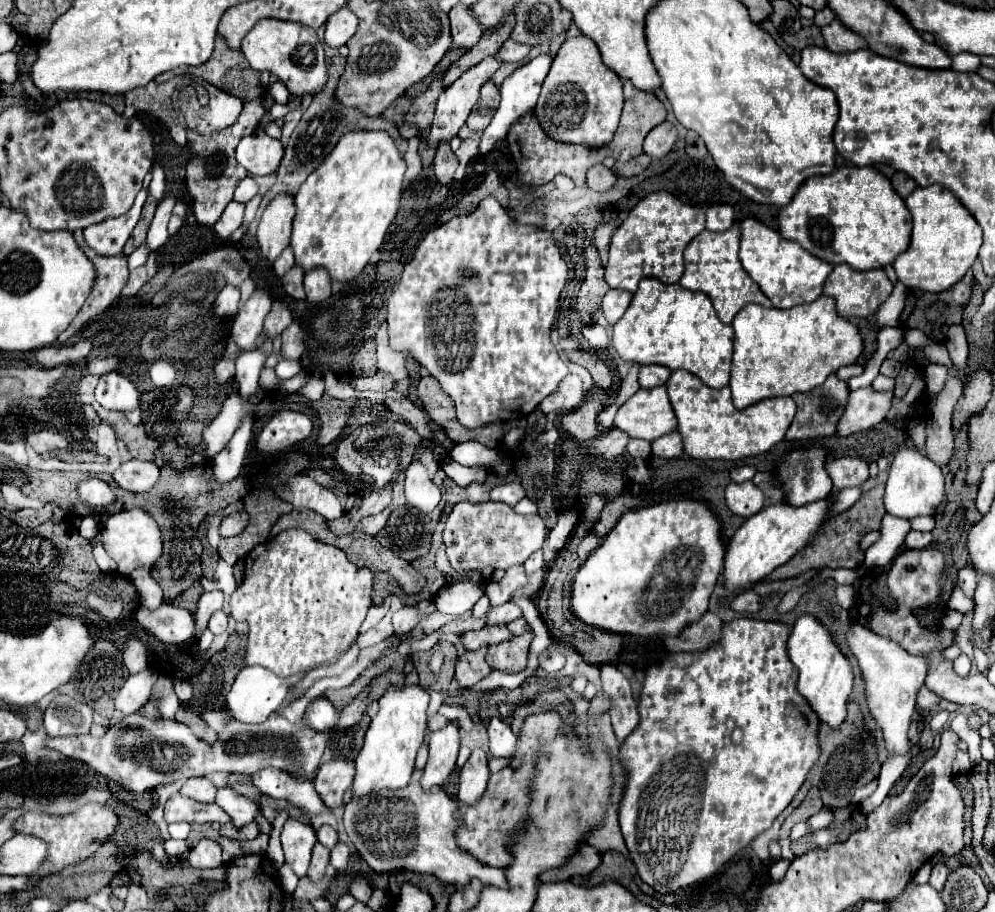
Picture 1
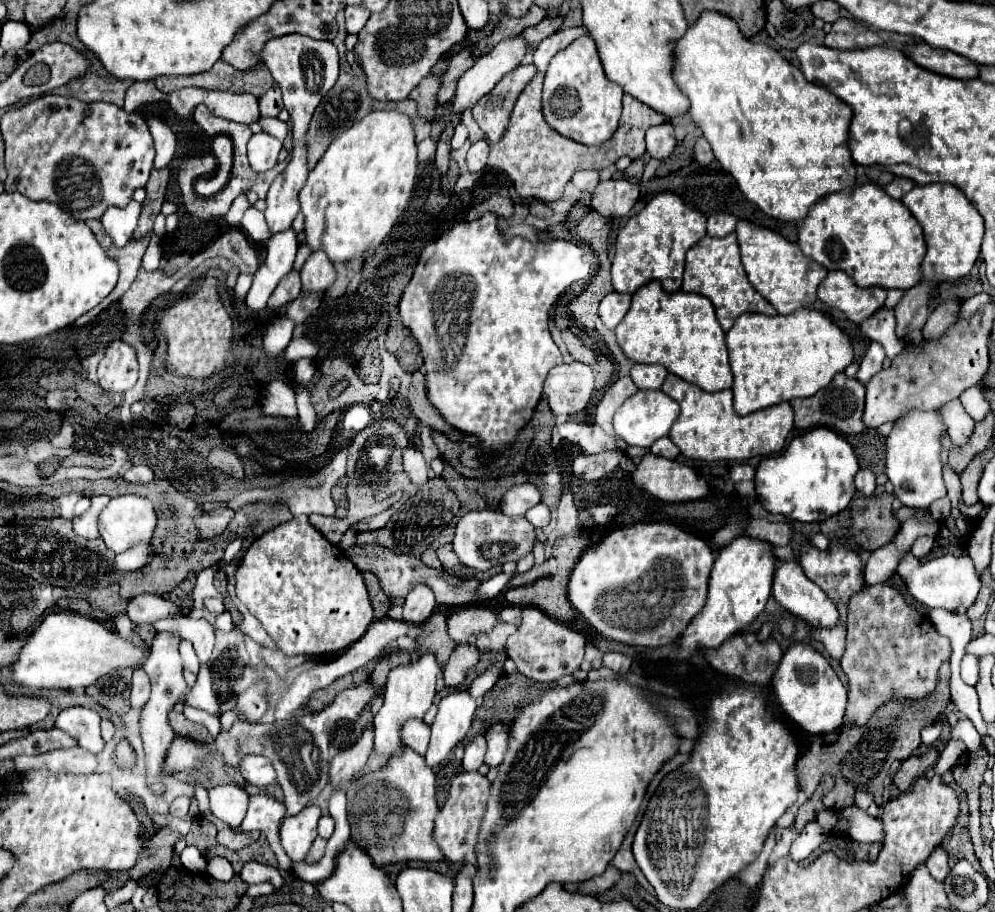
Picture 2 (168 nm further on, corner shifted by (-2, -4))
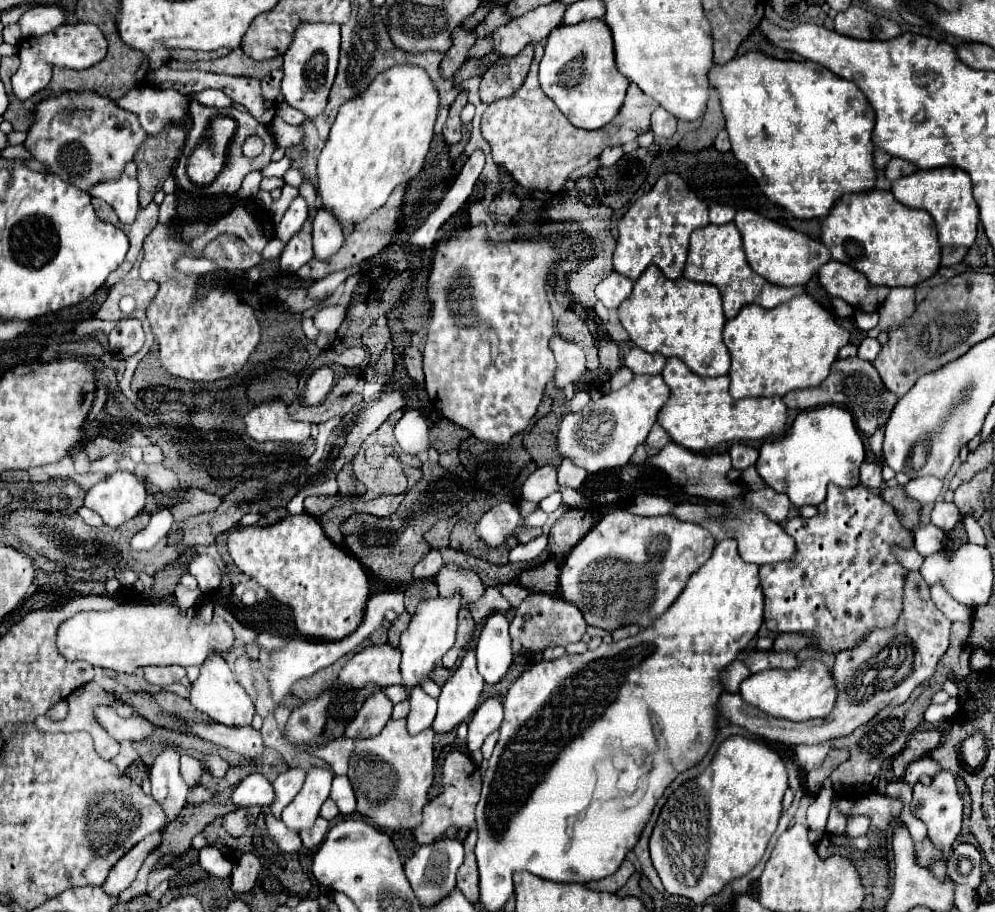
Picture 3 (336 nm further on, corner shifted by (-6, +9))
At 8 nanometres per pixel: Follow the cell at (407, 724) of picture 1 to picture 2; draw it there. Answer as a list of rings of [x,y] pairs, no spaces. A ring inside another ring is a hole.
[[[433,651],[421,655],[417,661],[411,661],[409,665],[397,665],[395,669],[391,669],[387,683],[385,683],[385,693],[383,693],[383,707],[381,711],[375,715],[375,751],[383,757],[383,761],[391,759],[393,755],[397,755],[403,745],[399,739],[401,727],[407,719],[423,719],[425,711],[431,707],[433,697],[435,697],[435,681],[437,675],[441,671],[441,665],[435,657]]]

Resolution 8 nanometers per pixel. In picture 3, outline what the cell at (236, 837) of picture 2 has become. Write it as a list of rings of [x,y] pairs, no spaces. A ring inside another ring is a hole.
[[[247,808],[247,810],[233,810],[229,814],[223,816],[223,828],[231,834],[231,836],[243,836],[245,830],[257,820],[257,816],[261,814],[261,808]]]

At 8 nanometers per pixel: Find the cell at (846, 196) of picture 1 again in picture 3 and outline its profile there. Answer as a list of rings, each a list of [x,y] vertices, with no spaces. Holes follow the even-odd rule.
[[[865,190],[865,192],[847,192],[843,194],[829,210],[825,218],[821,218],[821,242],[831,252],[831,258],[843,264],[853,266],[863,272],[867,280],[883,286],[915,286],[937,272],[941,246],[937,242],[935,222],[931,224],[931,216],[925,210],[915,210],[901,204],[889,190]]]

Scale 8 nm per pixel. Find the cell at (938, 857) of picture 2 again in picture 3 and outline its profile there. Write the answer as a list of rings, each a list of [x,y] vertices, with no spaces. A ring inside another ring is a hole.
[[[941,770],[937,776],[933,776],[931,784],[917,783],[913,787],[913,802],[911,812],[919,820],[925,822],[929,830],[929,838],[935,844],[935,848],[943,854],[943,858],[949,858],[951,844],[957,840],[961,832],[961,812],[963,812],[963,800],[957,794],[955,776],[949,770]]]

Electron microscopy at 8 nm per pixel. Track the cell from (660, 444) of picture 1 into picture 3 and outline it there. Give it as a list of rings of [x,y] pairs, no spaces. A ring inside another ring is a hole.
[[[653,426],[653,430],[649,432],[649,436],[647,436],[647,446],[651,446],[651,448],[655,448],[655,450],[661,450],[663,446],[667,446],[671,442],[671,436],[661,428],[661,426]]]

